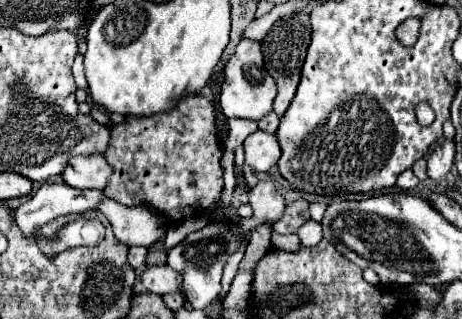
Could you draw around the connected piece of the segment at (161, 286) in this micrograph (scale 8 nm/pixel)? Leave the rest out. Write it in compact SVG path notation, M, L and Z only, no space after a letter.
M152 265L140 273L142 285L148 291L158 293L158 295L166 295L166 293L180 289L182 287L180 279L182 279L182 275L176 273L174 269L170 269L168 265Z

